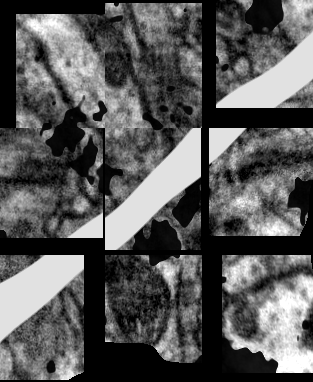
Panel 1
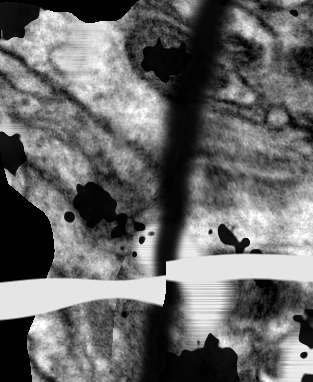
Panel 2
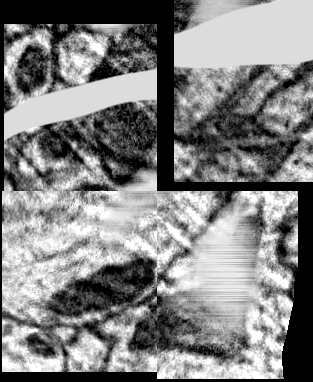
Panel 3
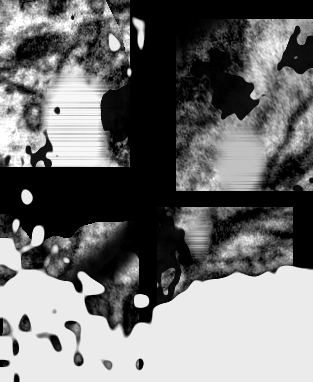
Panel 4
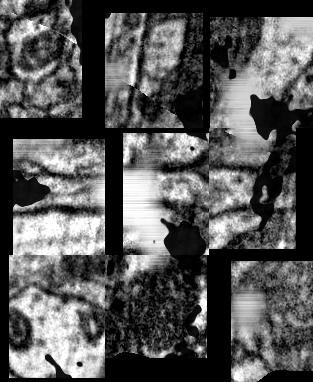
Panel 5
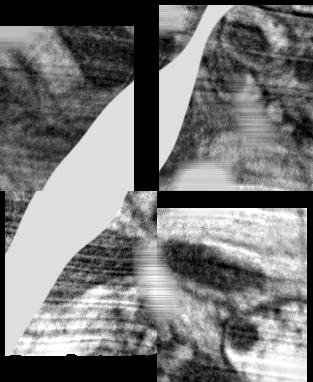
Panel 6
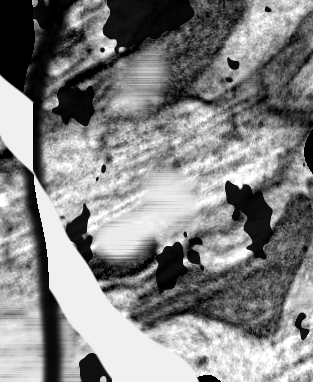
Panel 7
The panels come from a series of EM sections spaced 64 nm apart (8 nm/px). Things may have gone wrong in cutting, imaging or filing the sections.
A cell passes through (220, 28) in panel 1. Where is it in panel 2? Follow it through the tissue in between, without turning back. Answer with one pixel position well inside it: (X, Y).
(237, 41)

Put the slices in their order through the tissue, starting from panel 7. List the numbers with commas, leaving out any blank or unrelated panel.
7, 3, 6, 2, 5, 4, 1

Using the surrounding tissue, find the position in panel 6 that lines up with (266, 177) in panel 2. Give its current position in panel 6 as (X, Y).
(249, 165)

